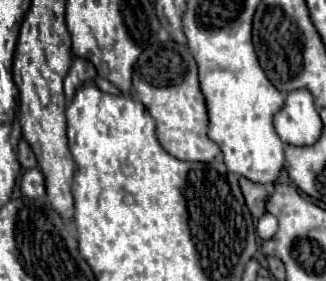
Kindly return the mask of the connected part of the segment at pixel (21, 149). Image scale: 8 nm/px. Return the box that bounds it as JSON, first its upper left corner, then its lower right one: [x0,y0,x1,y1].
[18,141,36,169]

